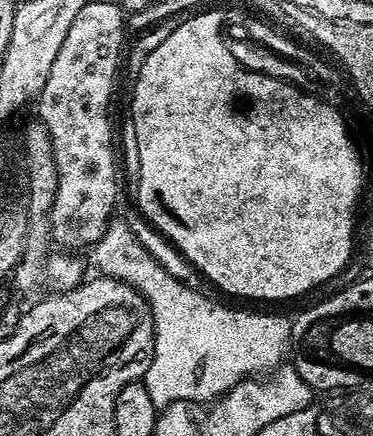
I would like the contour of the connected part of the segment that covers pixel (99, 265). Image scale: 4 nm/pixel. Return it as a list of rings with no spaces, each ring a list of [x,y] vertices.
[[[114,220],[109,223],[104,232],[104,236],[99,242],[94,243],[92,247],[94,253],[94,262],[92,258],[92,266],[94,266],[99,275],[104,278],[116,278],[120,282],[126,282],[133,286],[135,290],[139,290],[146,301],[150,303],[150,311],[154,314],[154,355],[148,364],[148,372],[145,376],[145,384],[148,388],[148,396],[152,396],[155,406],[161,408],[163,406],[171,406],[174,402],[196,402],[199,404],[209,404],[222,397],[226,391],[231,390],[236,383],[241,382],[251,376],[262,376],[267,372],[273,371],[275,368],[283,365],[285,356],[288,354],[288,347],[290,346],[290,328],[291,319],[285,318],[282,314],[257,314],[254,310],[233,310],[230,306],[221,306],[213,297],[206,297],[197,290],[190,290],[184,283],[174,279],[164,267],[161,266],[134,238],[132,229],[129,228],[126,221]]]

